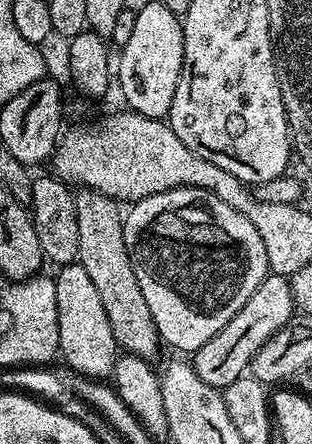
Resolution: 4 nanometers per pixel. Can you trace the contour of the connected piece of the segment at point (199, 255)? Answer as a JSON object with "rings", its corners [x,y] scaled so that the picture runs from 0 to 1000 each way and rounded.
{"rings":[[[583,419],[465,441],[404,475],[394,520],[426,613],[439,613],[439,640],[452,640],[478,703],[490,703],[510,759],[561,793],[622,793],[644,784],[644,775],[670,775],[670,766],[683,766],[683,757],[696,757],[696,748],[785,694],[798,667],[824,658],[862,615],[837,523],[824,523],[760,468],[734,468],[721,450],[696,450],[683,432],[657,432],[628,419]]]}

